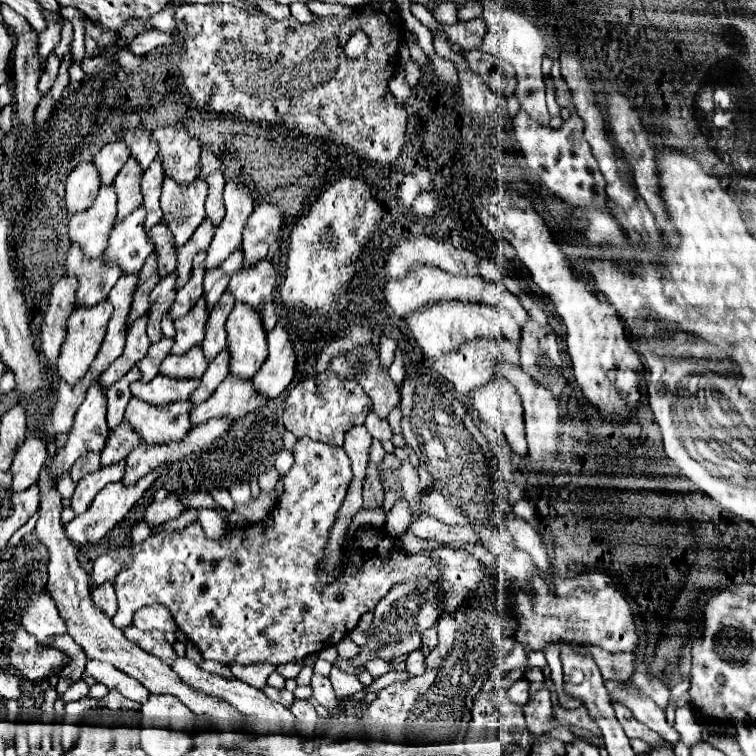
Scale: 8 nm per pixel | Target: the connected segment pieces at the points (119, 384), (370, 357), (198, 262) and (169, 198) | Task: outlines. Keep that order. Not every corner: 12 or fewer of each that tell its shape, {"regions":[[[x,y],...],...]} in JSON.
{"regions":[[[134,367],[108,387],[108,427],[122,423],[132,397],[130,385],[140,379]],[[372,345],[336,357],[330,369],[348,375],[352,363],[366,361],[356,375],[374,413],[386,417],[400,403],[390,375]],[[206,253],[194,257],[192,277],[178,289],[170,313],[184,317],[202,297]],[[166,177],[164,223],[184,245],[206,217],[208,183]]]}

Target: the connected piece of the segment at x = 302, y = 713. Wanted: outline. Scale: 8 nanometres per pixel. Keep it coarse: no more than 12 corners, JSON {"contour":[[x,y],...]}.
{"contour":[[294,699],[290,711],[302,737],[314,735],[318,715],[310,701]]}

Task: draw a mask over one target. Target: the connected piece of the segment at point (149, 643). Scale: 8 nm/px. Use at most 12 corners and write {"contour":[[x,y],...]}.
{"contour":[[124,629],[130,641],[172,665],[176,653],[162,631]]}

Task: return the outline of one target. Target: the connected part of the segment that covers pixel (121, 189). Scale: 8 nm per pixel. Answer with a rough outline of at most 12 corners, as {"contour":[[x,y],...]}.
{"contour":[[130,157],[114,181],[118,219],[142,207],[140,175]]}

